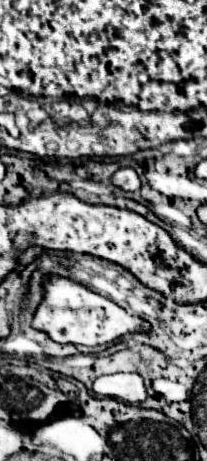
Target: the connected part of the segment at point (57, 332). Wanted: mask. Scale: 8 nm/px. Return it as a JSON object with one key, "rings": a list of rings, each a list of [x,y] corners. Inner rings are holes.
{"rings":[[[50,276],[46,284],[46,296],[38,306],[38,312],[34,314],[32,326],[36,330],[46,332],[54,342],[60,342],[60,344],[72,342],[72,344],[84,344],[84,346],[112,344],[120,334],[150,328],[148,322],[128,314],[124,308],[120,308],[112,300],[90,292],[78,282],[58,278],[58,276]]]}

